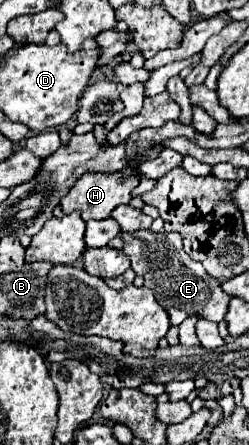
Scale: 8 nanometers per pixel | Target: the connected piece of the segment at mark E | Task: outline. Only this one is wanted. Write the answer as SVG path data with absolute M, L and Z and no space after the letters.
M138 230L134 234L122 234L122 238L124 252L132 262L132 270L144 278L144 286L154 292L154 298L168 312L172 326L180 326L190 316L200 316L216 324L224 320L230 296L222 290L220 282L204 270L200 262L192 260L184 252L180 234Z

